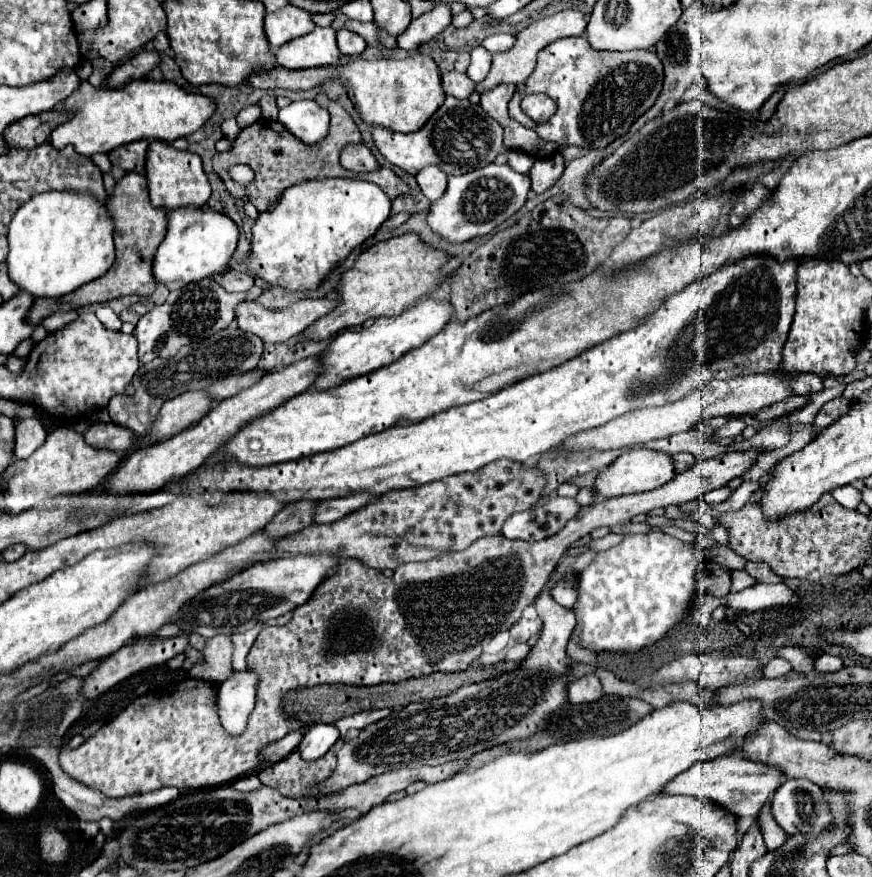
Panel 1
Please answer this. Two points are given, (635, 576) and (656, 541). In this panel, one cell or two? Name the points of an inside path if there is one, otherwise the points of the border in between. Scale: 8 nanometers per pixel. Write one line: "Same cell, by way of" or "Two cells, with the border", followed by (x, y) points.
Same cell, by way of (647, 561)

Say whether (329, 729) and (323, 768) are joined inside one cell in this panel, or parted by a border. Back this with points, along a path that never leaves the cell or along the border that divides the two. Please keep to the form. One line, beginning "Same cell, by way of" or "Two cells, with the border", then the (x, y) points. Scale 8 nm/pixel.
Two cells, with the border (297, 749), (303, 760), (315, 761), (319, 758), (325, 757), (325, 754), (327, 754), (327, 752), (337, 743), (337, 740), (340, 737)

